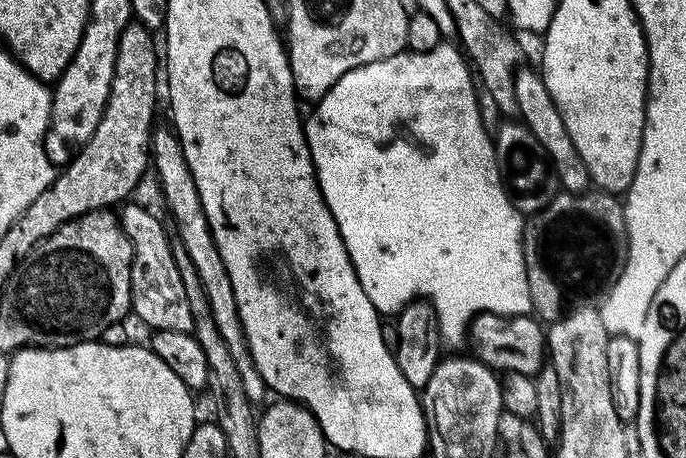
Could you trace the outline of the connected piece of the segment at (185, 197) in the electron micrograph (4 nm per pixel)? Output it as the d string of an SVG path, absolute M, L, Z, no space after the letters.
M158 128L153 131L150 158L154 172L156 168L164 200L178 224L177 237L186 247L186 251L188 251L194 263L194 268L198 272L209 306L214 310L220 310L220 308L234 310L237 303L234 299L233 286L230 285L230 278L226 274L225 264L218 254L212 231L209 230L208 220L205 218L205 212L202 210L201 198L193 180L193 175L190 174L189 164L185 160L180 140L177 139L171 129L160 130Z

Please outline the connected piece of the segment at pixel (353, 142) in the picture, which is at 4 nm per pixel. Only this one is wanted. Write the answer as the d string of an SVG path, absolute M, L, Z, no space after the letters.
M441 42L430 51L405 50L390 58L382 58L382 62L358 66L344 74L313 107L316 109L313 110L312 117L303 121L304 137L308 143L312 165L316 168L316 181L320 193L330 214L334 214L334 222L338 222L342 242L350 254L350 262L358 274L358 282L362 282L362 290L366 290L366 298L374 302L377 312L388 318L395 317L412 301L423 298L432 304L436 311L441 337L452 344L460 344L464 338L466 340L466 333L472 321L481 313L513 317L527 316L532 312L530 286L524 261L526 220L508 197L505 177L496 163L496 146L490 135L490 128L488 132L487 126L484 125L484 116L480 113L480 100L476 97L478 84L474 79L473 69L464 68L464 64L466 65L465 55L455 43L452 45L452 42Z

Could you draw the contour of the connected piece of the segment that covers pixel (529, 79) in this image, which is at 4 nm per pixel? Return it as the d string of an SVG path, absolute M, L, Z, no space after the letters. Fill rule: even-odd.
M519 69L515 78L515 92L519 111L519 119L534 134L541 149L560 179L560 187L566 192L589 191L592 179L586 170L586 162L578 154L574 142L570 142L570 134L566 134L566 122L562 122L562 114L558 114L558 106L554 106L551 87L534 71Z

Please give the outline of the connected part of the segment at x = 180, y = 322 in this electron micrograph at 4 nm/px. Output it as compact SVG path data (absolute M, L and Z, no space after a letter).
M128 202L119 209L118 219L124 227L126 238L132 243L132 291L131 311L148 327L148 330L178 330L192 332L195 326L186 298L182 277L178 272L174 255L171 254L172 240L164 229L164 224L152 212L147 212L140 204Z

